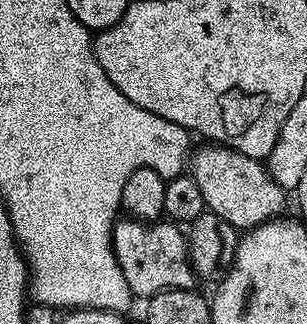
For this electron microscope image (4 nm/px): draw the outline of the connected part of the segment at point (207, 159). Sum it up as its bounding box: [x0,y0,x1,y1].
[189,142,289,230]

